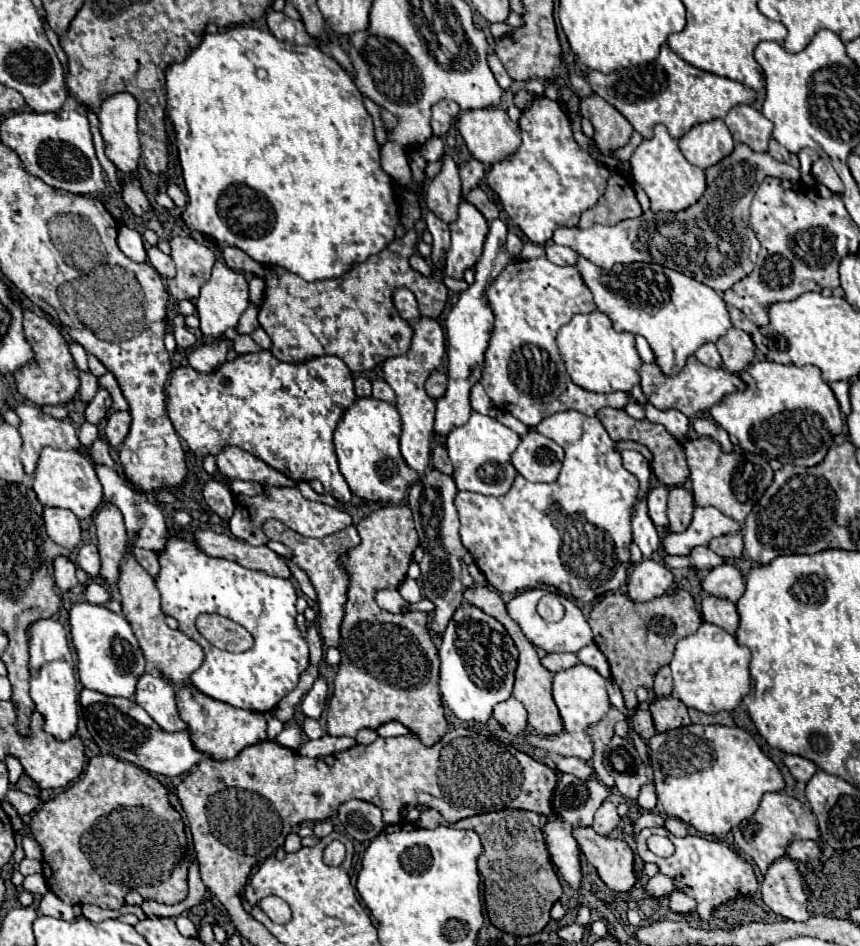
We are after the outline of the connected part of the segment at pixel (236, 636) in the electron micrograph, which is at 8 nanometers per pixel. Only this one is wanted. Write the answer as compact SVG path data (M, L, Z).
M204 613L202 617L198 617L196 627L218 649L240 653L240 651L246 651L254 645L252 635L246 629L242 629L242 625L230 621L222 615Z

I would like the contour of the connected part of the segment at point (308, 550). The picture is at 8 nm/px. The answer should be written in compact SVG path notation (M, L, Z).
M266 521L264 525L264 533L268 539L272 541L280 541L284 545L288 545L294 551L294 559L292 563L296 563L300 569L304 569L316 589L318 595L318 629L320 629L320 637L324 641L326 647L338 647L340 641L340 623L344 617L344 603L346 603L346 589L348 589L348 577L346 571L338 565L338 557L342 553L346 553L346 549L352 549L354 545L358 545L358 531L354 525L328 535L324 539L310 539L310 537L302 537L298 533L294 533L292 529L286 529L286 525L282 525L280 521Z

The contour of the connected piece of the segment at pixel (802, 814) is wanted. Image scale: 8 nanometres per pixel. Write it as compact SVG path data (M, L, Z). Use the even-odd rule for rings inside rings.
M766 793L760 801L760 807L756 809L756 813L742 821L736 829L732 829L734 833L734 843L754 859L754 863L760 867L760 871L766 871L778 857L782 857L786 853L786 847L790 845L790 841L794 839L818 839L818 823L816 817L812 813L812 809L808 805L804 805L802 801L798 801L796 797L790 797L786 793Z

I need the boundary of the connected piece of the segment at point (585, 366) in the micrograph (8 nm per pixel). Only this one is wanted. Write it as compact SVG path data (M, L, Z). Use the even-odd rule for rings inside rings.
M594 311L588 315L574 315L572 321L558 331L556 343L566 371L578 387L594 393L614 393L630 391L638 385L638 369L642 359L634 347L634 335L614 331L604 313Z

